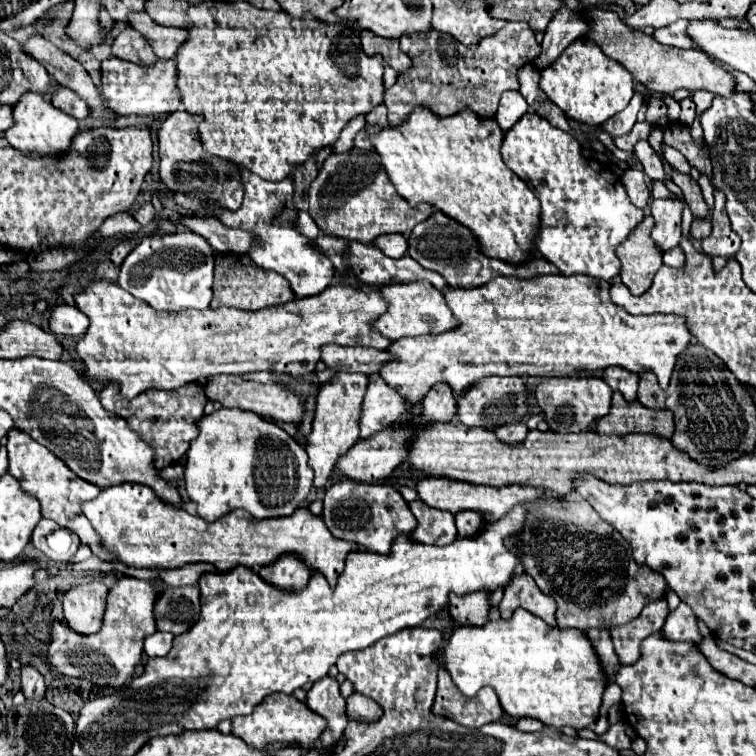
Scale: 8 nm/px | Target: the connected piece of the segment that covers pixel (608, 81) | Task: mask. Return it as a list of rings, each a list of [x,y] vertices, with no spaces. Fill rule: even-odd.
[[[580,40],[572,42],[572,46],[568,46],[568,50],[564,50],[564,54],[542,72],[540,88],[558,108],[562,108],[566,118],[588,126],[604,124],[620,110],[624,110],[634,96],[632,74],[618,62],[612,62],[608,56],[604,56],[598,46]]]

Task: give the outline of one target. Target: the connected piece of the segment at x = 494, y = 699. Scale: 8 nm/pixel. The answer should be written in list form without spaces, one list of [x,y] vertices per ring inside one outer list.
[[[444,666],[438,670],[438,692],[432,712],[468,728],[480,728],[484,724],[498,722],[504,716],[500,700],[492,688],[482,688],[480,694],[468,698],[460,694]]]

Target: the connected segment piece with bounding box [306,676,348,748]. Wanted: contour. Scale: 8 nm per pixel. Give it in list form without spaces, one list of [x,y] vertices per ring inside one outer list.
[[[330,676],[320,678],[320,682],[316,682],[308,692],[306,704],[312,712],[326,718],[328,722],[324,734],[320,736],[320,746],[328,748],[340,742],[344,736],[348,718],[346,718],[346,700],[340,694],[340,686],[336,678],[330,678]]]

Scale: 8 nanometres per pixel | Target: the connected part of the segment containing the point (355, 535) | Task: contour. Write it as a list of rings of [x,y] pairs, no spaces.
[[[342,480],[326,490],[322,518],[336,538],[356,542],[376,554],[390,554],[396,536],[412,534],[416,528],[416,518],[410,514],[408,504],[396,488],[386,484],[360,484],[352,480]]]

